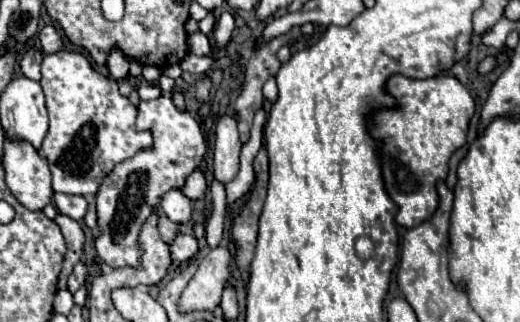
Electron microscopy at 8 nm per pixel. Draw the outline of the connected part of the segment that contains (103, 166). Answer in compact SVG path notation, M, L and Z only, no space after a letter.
M80 51L44 55L40 85L50 117L50 129L40 155L52 171L54 191L94 195L116 163L132 157L140 149L152 147L152 135L134 129L136 107L128 97L118 93L118 83L96 71Z

